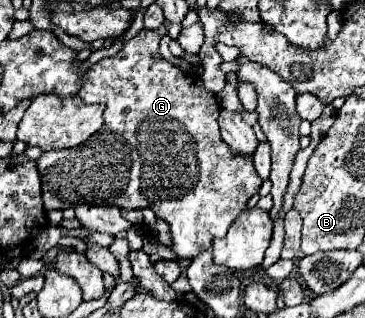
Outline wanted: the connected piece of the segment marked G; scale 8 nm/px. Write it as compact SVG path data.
M167 26L157 30L141 30L135 38L125 42L119 54L103 58L93 64L81 80L79 98L87 104L105 104L103 126L83 146L69 150L45 152L39 164L43 176L43 204L47 210L65 210L79 204L111 204L123 210L151 208L161 220L171 226L173 252L179 258L195 258L203 248L209 248L215 238L223 238L233 220L247 208L247 202L261 188L261 178L253 168L251 156L231 152L223 144L217 128L219 100L203 86L199 74L187 74L181 68L165 62L159 54L161 34Z

